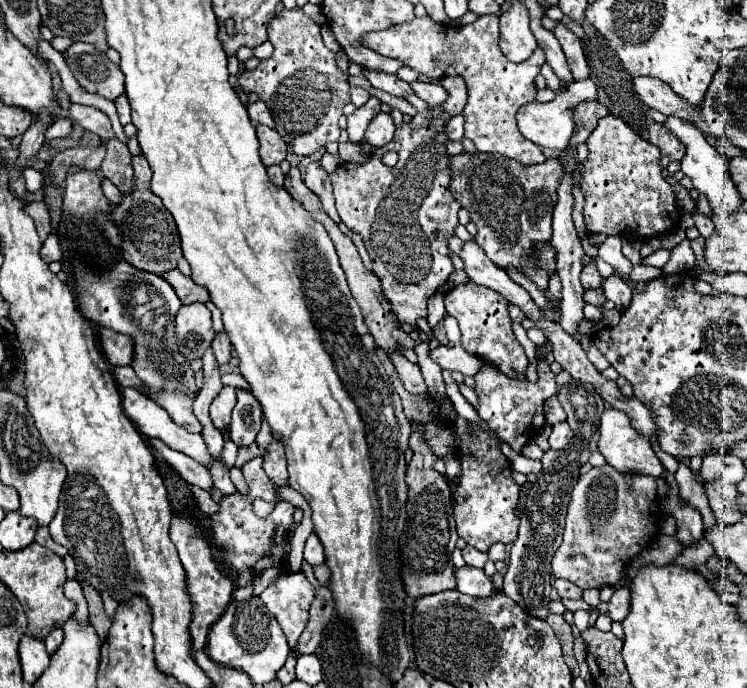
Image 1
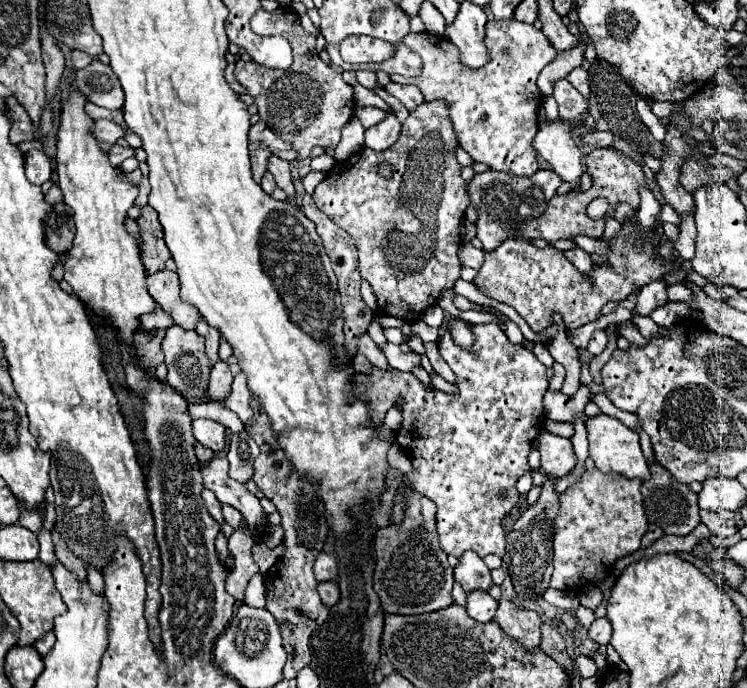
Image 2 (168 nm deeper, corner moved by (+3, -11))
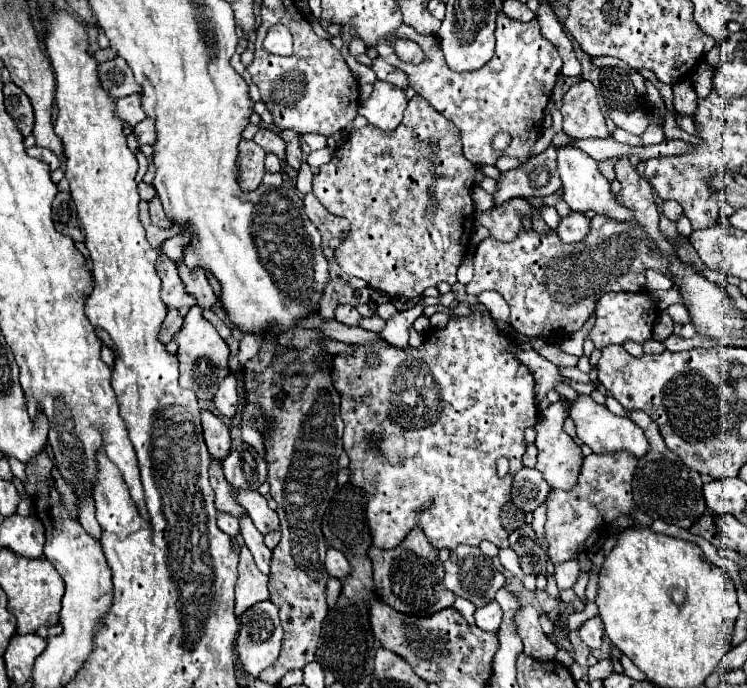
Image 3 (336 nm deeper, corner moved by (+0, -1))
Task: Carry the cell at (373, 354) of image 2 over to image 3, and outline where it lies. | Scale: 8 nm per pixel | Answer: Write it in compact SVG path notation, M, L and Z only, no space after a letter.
M340 304L340 306L336 306L336 310L334 310L334 318L336 318L338 322L342 322L342 324L358 326L358 322L360 322L360 318L362 318L362 316L356 312L356 308L354 308L354 306Z

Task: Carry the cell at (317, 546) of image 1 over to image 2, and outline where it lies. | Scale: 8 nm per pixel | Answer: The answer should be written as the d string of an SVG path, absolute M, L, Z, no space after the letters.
M321 552L321 556L317 556L315 566L313 566L315 578L319 582L323 580L335 580L337 578L337 560L331 552Z

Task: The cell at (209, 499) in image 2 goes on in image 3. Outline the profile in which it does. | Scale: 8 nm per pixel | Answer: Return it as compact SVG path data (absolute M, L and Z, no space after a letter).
M218 514L218 528L222 530L222 532L226 532L228 536L238 536L240 534L240 524L238 524L240 520L236 520L236 518L232 518L230 514Z

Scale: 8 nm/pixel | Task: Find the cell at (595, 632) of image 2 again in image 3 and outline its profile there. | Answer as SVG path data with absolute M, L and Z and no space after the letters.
M594 616L594 618L586 620L586 622L580 626L580 638L582 638L582 642L584 642L590 650L598 650L598 648L600 648L602 636L604 636L604 626L602 626L600 616Z

